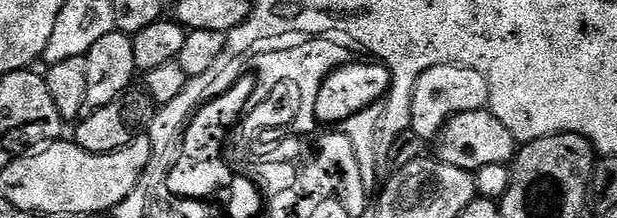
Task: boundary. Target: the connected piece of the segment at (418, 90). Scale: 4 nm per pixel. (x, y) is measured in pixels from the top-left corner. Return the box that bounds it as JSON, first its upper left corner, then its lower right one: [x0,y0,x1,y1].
[409,62,489,140]

